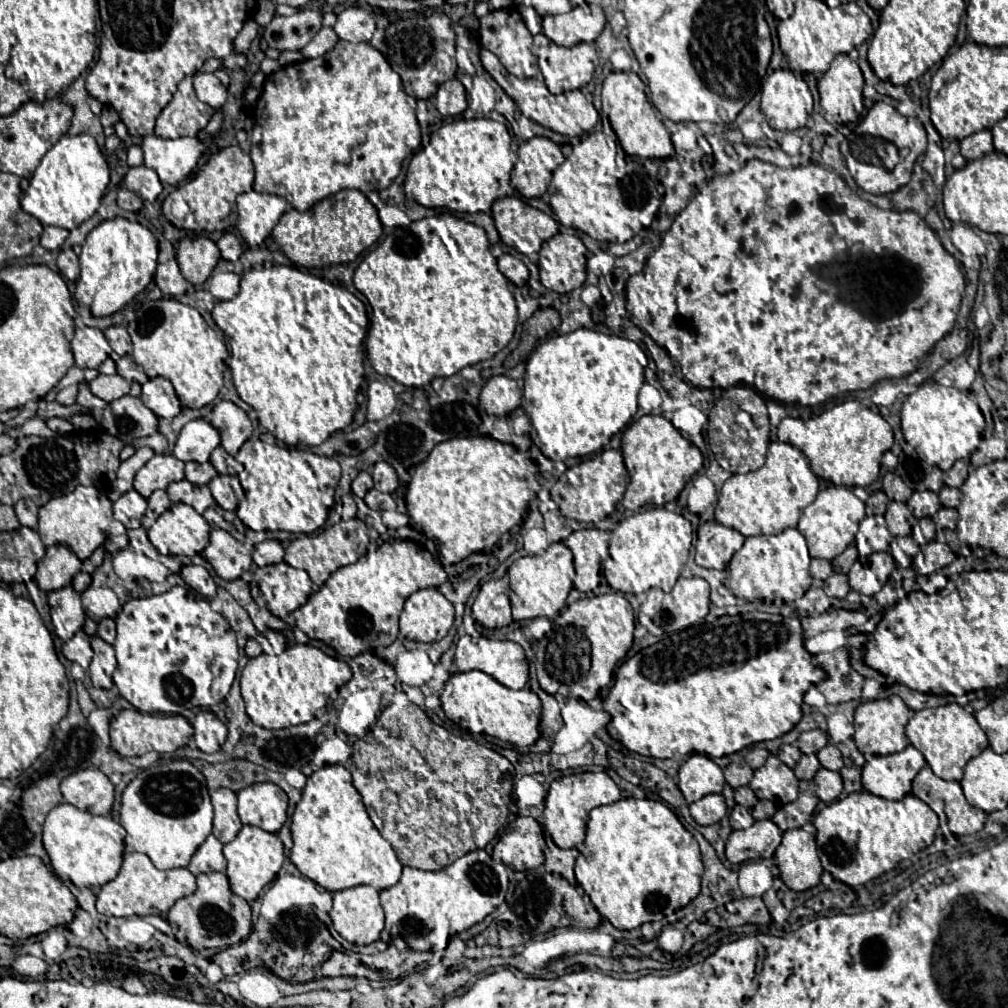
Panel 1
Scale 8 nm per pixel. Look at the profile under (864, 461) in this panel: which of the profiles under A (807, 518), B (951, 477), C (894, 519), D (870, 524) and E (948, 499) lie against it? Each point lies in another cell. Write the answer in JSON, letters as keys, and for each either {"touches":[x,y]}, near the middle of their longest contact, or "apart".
{"A":{"touches":[839,485]},"B":"apart","C":"apart","D":"apart","E":"apart"}

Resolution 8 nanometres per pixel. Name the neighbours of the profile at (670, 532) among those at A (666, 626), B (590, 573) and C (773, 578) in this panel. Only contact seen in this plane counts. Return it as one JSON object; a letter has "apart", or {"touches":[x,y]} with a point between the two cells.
{"A":{"touches":[662,589]},"B":{"touches":[604,575]},"C":"apart"}

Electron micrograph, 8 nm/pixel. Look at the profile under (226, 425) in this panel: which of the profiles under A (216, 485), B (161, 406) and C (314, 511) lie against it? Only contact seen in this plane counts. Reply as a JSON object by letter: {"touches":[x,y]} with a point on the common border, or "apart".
{"A":"apart","B":"apart","C":{"touches":[243,444]}}

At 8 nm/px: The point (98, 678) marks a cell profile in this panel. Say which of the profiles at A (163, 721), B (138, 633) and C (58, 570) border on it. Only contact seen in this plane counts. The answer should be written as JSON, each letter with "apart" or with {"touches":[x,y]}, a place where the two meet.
{"A":"apart","B":{"touches":[116,665]},"C":"apart"}

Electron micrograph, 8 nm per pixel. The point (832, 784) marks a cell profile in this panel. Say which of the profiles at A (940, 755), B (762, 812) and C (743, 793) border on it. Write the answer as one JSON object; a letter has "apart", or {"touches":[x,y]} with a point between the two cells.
{"A":"apart","B":"apart","C":"apart"}

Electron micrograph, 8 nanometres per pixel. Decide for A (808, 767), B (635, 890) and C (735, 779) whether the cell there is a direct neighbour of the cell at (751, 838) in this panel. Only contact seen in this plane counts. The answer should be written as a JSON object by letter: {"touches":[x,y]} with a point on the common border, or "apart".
{"A":"apart","B":"apart","C":"apart"}

